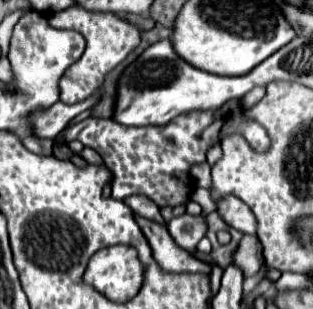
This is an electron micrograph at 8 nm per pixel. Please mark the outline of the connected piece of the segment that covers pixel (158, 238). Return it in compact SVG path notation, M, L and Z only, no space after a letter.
M135 215L143 235L147 237L151 249L153 249L153 259L165 273L203 273L211 275L211 265L205 261L199 261L193 257L189 251L181 249L173 237L167 233L165 225L147 221L139 215Z

